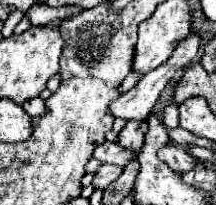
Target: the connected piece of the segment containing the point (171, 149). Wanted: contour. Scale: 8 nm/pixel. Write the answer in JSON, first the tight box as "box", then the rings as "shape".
{"box":[158,143,196,173],"shape":[[[166,143],[164,147],[160,147],[158,157],[160,157],[172,171],[176,171],[176,173],[190,171],[190,169],[196,165],[196,159],[190,157],[184,147],[174,145],[174,143]]]}

